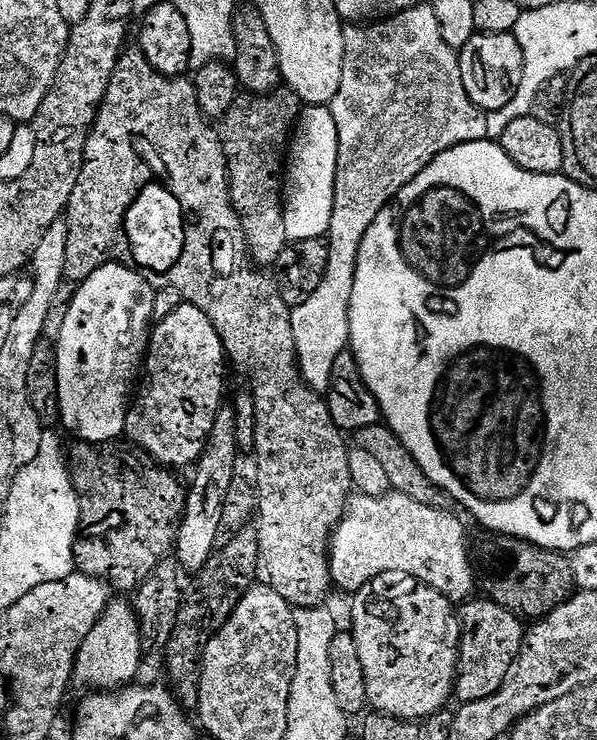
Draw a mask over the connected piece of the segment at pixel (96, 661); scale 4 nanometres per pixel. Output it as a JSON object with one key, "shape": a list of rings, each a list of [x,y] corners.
{"shape":[[[120,598],[113,599],[102,618],[86,634],[86,642],[76,655],[76,669],[72,671],[75,687],[90,688],[86,690],[119,690],[131,685],[140,672],[140,648],[142,637],[140,635],[140,618],[135,607]]]}

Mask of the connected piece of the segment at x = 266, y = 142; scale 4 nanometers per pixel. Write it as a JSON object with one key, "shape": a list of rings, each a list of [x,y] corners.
{"shape":[[[277,90],[271,94],[252,94],[247,98],[249,100],[237,99],[228,115],[223,117],[222,140],[226,145],[232,203],[236,205],[237,213],[240,213],[251,255],[257,265],[272,266],[268,264],[274,263],[275,260],[277,263],[290,244],[286,234],[282,181],[286,176],[286,157],[296,122],[300,119],[302,101],[291,90]]]}

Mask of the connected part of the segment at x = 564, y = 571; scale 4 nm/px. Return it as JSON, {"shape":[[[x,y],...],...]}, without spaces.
{"shape":[[[484,534],[474,544],[474,560],[479,575],[484,580],[485,593],[504,608],[521,618],[543,618],[558,606],[572,599],[577,591],[574,582],[572,561],[565,553],[554,552],[551,548],[540,548],[529,540],[519,540],[516,536]]]}

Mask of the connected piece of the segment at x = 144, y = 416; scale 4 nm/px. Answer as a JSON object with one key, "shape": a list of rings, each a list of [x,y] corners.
{"shape":[[[182,303],[178,310],[174,310],[174,314],[170,314],[170,318],[159,321],[151,329],[146,349],[146,367],[142,372],[144,389],[141,390],[140,397],[137,400],[135,397],[134,403],[129,407],[128,417],[124,423],[127,439],[136,447],[149,452],[153,460],[169,469],[177,470],[176,468],[184,468],[187,464],[188,467],[195,465],[204,449],[208,447],[208,435],[210,430],[214,430],[216,416],[225,403],[224,360],[226,364],[222,338],[214,322],[198,306]]]}

